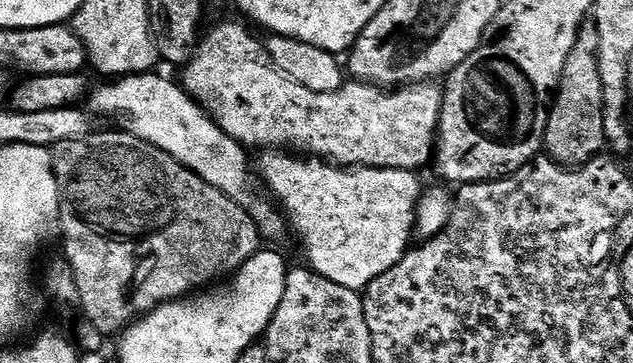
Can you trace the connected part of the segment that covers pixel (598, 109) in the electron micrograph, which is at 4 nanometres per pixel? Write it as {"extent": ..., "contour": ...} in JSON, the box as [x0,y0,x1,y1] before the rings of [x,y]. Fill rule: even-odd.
{"extent":[543,22,606,168],"contour":[[[592,22],[580,27],[574,50],[566,58],[560,87],[554,93],[552,109],[548,112],[543,151],[555,164],[578,168],[601,155],[606,148],[603,128],[603,84],[598,72],[599,38]]]}

